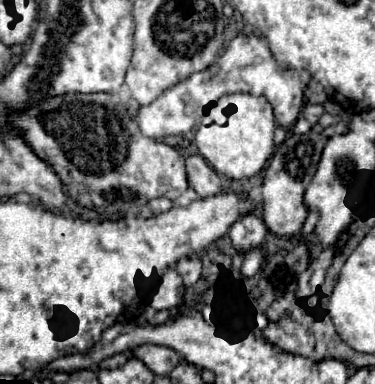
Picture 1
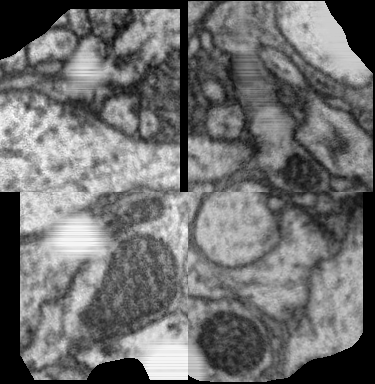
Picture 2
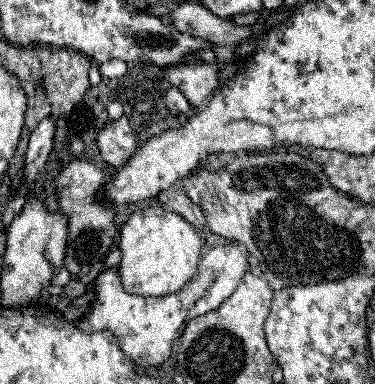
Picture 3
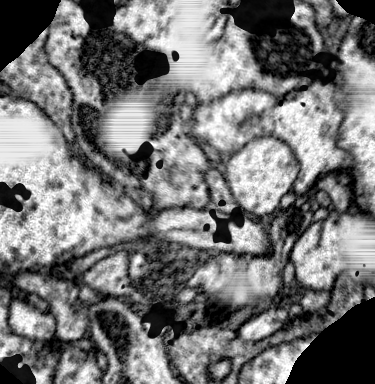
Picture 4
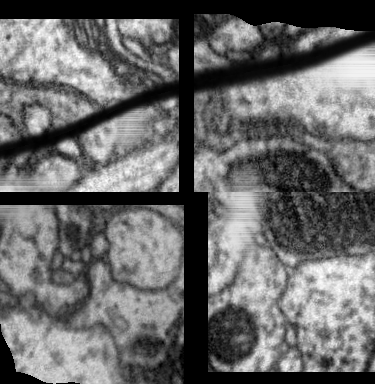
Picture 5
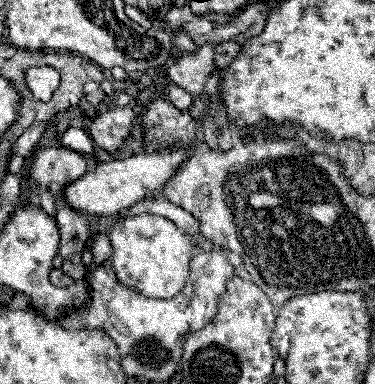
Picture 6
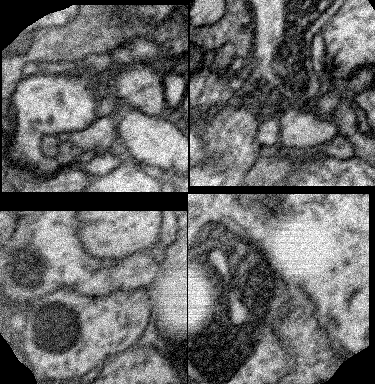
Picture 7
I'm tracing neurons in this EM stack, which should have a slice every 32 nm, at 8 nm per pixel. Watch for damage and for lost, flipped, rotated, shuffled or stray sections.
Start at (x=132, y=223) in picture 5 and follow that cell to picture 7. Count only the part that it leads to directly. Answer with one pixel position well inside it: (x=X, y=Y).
(x=122, y=217)

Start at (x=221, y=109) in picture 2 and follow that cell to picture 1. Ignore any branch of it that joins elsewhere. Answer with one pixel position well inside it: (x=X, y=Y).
(x=249, y=233)

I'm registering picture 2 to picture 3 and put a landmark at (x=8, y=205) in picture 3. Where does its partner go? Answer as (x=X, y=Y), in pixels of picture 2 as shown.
(x=340, y=99)

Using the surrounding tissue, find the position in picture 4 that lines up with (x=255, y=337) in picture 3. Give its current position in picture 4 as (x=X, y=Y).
(x=233, y=32)

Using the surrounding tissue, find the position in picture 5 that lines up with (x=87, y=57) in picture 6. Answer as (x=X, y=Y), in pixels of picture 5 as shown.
(x=80, y=90)

